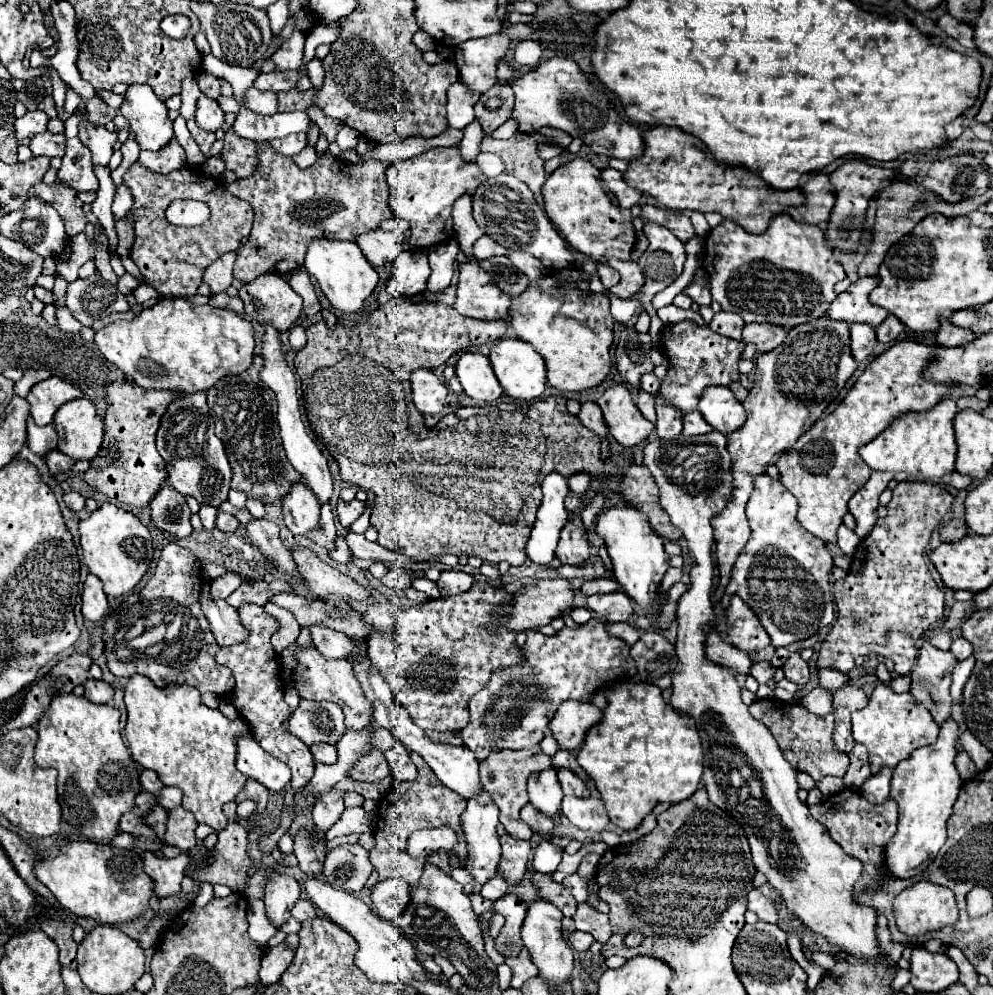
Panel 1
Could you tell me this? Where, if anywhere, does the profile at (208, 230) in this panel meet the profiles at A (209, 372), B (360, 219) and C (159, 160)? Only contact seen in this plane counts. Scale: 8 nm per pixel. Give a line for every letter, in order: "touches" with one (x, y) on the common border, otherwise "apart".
A: touches (174, 297)
B: touches (251, 208)
C: touches (162, 172)

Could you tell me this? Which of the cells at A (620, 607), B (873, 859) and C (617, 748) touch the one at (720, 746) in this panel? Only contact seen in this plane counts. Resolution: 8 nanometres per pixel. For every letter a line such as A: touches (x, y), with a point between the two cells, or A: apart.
A: apart
B: touches (846, 853)
C: touches (698, 735)

